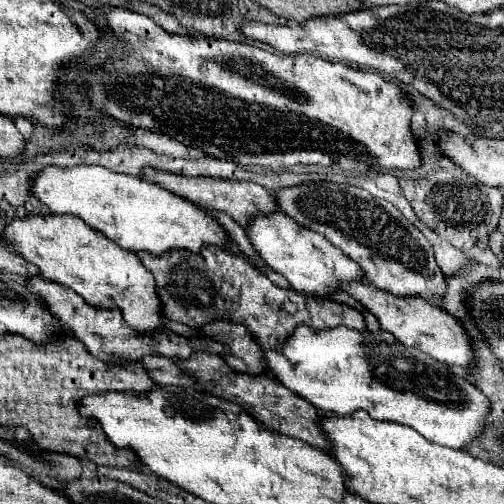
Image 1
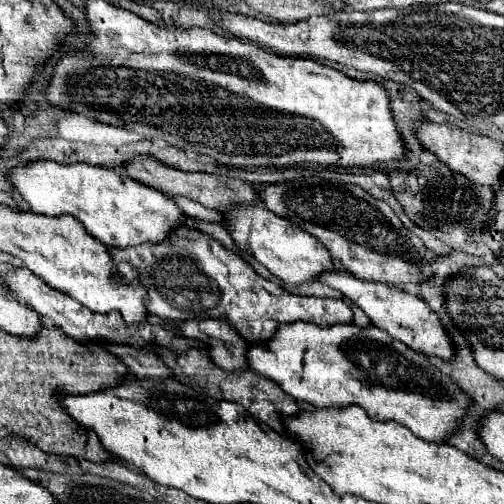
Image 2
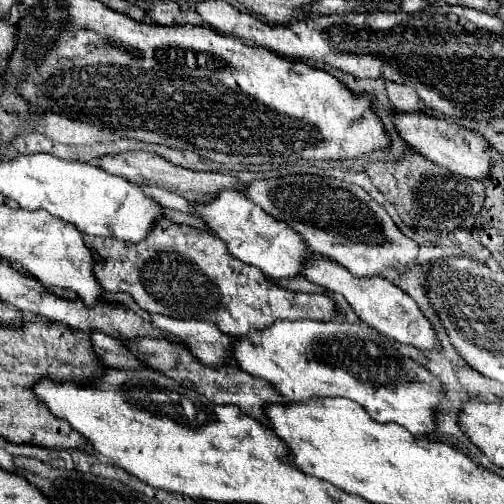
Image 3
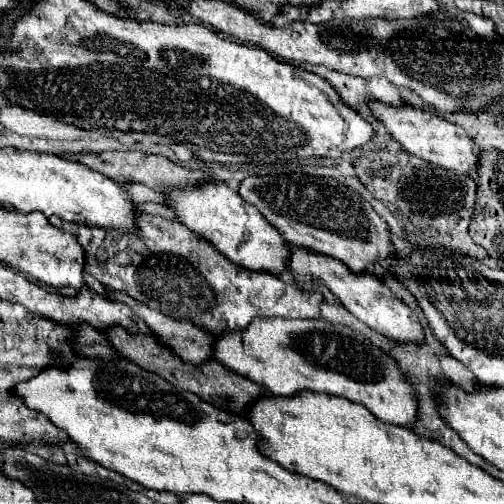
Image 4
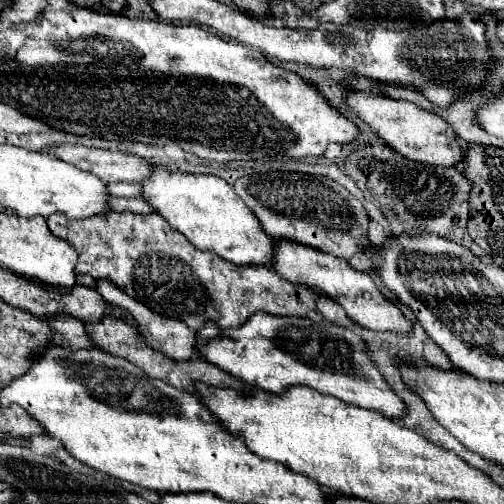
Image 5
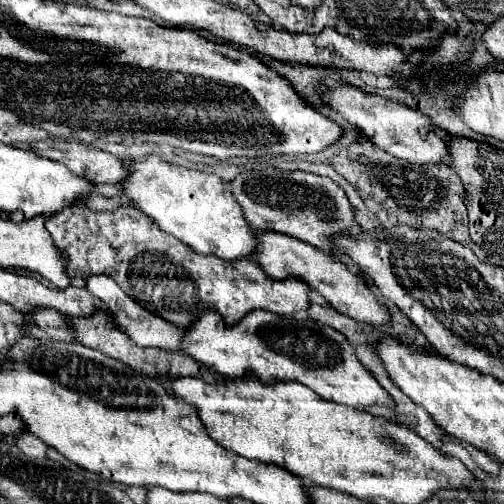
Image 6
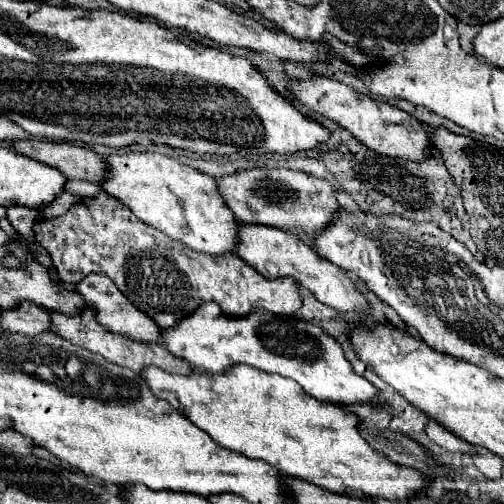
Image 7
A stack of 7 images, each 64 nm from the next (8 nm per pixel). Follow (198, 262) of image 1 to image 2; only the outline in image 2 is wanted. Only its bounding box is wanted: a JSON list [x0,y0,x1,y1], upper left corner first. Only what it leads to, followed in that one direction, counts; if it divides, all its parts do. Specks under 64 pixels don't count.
[108,228,352,342]

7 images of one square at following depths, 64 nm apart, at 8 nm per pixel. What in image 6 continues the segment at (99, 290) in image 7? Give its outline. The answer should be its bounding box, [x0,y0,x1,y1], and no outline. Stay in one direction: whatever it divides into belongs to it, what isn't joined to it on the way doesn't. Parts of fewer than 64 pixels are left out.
[86,276,184,350]

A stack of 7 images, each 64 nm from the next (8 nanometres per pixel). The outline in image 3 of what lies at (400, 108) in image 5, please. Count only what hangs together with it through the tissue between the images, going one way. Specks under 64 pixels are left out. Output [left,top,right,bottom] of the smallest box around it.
[390,112,490,180]

